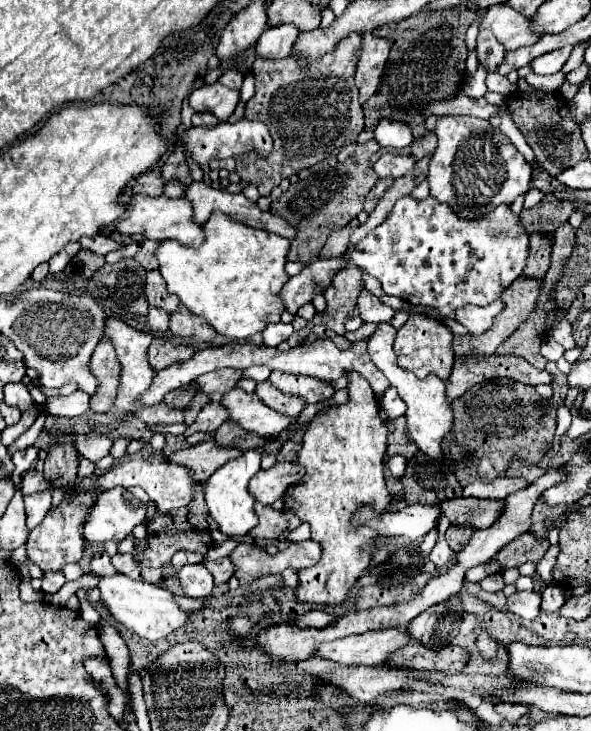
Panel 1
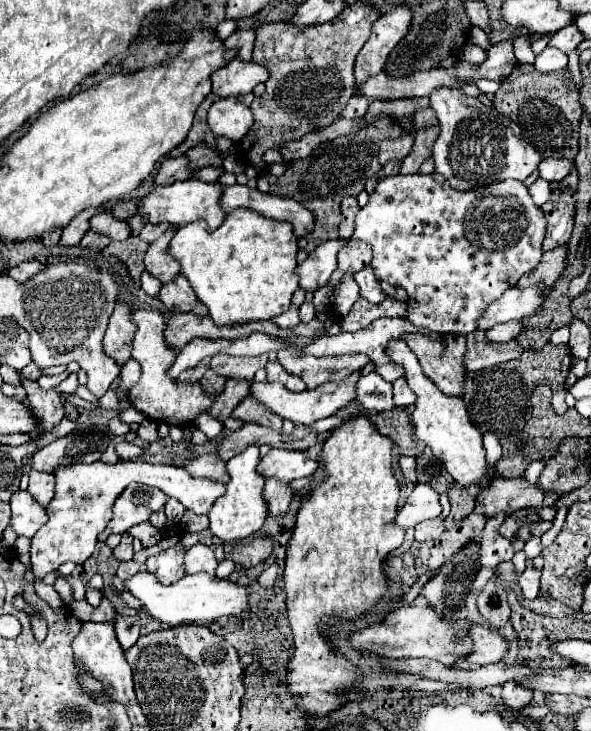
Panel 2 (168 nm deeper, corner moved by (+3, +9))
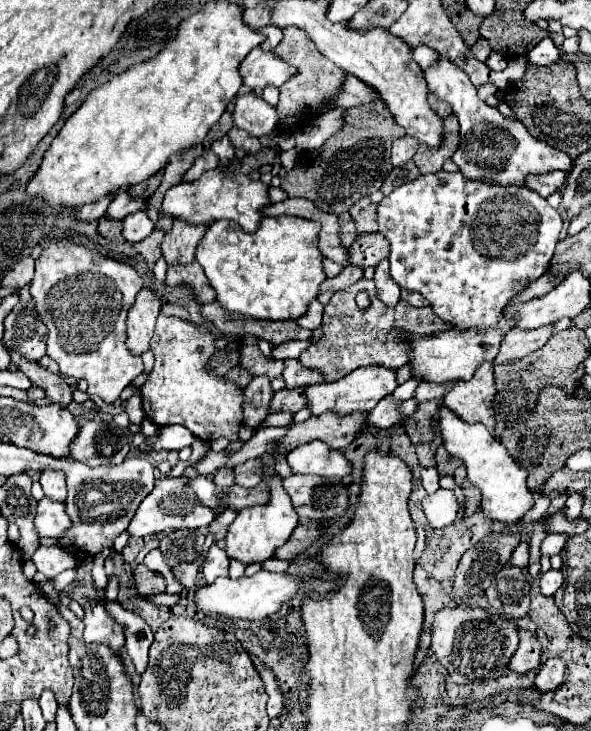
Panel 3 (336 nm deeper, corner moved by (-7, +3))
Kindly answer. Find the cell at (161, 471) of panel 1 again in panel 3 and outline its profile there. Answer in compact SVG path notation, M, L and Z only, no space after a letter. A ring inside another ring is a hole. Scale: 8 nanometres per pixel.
M256 458L256 460L248 460L240 466L234 468L234 476L236 476L236 484L244 486L244 488L252 488L258 482L262 482L264 478L264 464Z

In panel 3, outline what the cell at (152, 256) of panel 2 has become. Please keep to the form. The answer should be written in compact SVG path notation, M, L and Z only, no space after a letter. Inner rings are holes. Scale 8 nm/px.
M174 220L172 230L162 242L162 256L168 264L190 264L194 260L196 244L202 240L208 224L188 224L186 220Z

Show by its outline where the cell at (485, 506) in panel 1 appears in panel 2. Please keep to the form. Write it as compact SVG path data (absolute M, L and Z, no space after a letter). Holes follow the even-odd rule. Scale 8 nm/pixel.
M494 476L488 486L480 488L476 504L484 508L486 518L494 518L500 512L506 512L506 516L510 516L512 512L518 512L522 508L552 506L558 498L558 494L538 490L534 484L528 484L520 478L508 480Z

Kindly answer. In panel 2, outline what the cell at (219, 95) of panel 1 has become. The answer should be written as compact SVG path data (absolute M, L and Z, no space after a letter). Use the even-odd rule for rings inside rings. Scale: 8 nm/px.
M234 58L226 68L216 70L212 74L212 94L216 98L226 98L226 96L240 98L244 94L250 94L256 84L266 82L266 78L268 72L264 66Z

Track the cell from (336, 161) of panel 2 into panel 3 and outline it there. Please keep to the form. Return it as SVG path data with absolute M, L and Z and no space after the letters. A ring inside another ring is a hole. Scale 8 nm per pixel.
M380 100L356 108L348 108L344 112L342 128L334 136L330 136L320 148L302 152L298 156L298 164L292 170L288 170L288 174L282 178L280 188L288 192L290 198L308 198L318 208L338 214L340 228L342 228L340 238L342 244L348 248L358 236L348 210L356 200L360 200L362 196L370 196L382 186L384 178L392 170L390 146L396 138L404 134L406 134L404 128L400 128L394 122L386 104L382 104Z

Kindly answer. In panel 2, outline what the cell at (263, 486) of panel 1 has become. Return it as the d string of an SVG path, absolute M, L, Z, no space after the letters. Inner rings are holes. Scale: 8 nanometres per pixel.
M272 448L260 460L258 474L264 478L278 478L280 482L290 482L294 478L304 478L314 474L316 468L318 468L318 462L306 458L304 452Z

